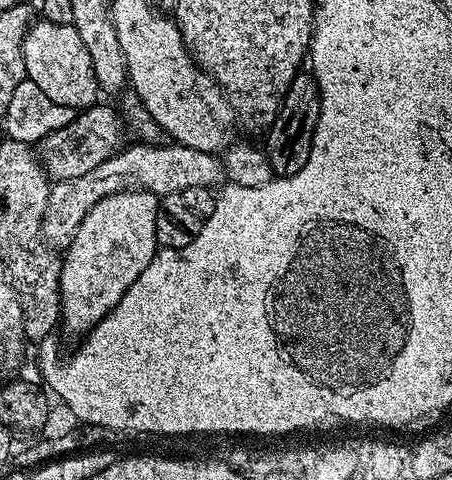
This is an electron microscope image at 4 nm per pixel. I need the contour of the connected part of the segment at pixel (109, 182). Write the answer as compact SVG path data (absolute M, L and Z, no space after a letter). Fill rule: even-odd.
M135 142L132 148L126 148L101 162L101 166L93 166L93 170L88 170L77 178L57 180L51 184L49 202L43 214L43 232L59 228L59 240L55 240L51 248L66 250L71 245L73 234L77 234L77 226L85 222L85 214L89 214L89 210L93 210L93 206L97 206L97 202L101 202L107 196L138 190L152 192L154 196L161 197L169 194L187 194L190 188L214 189L224 183L224 163L218 155L210 152L193 150L189 146L174 142Z

